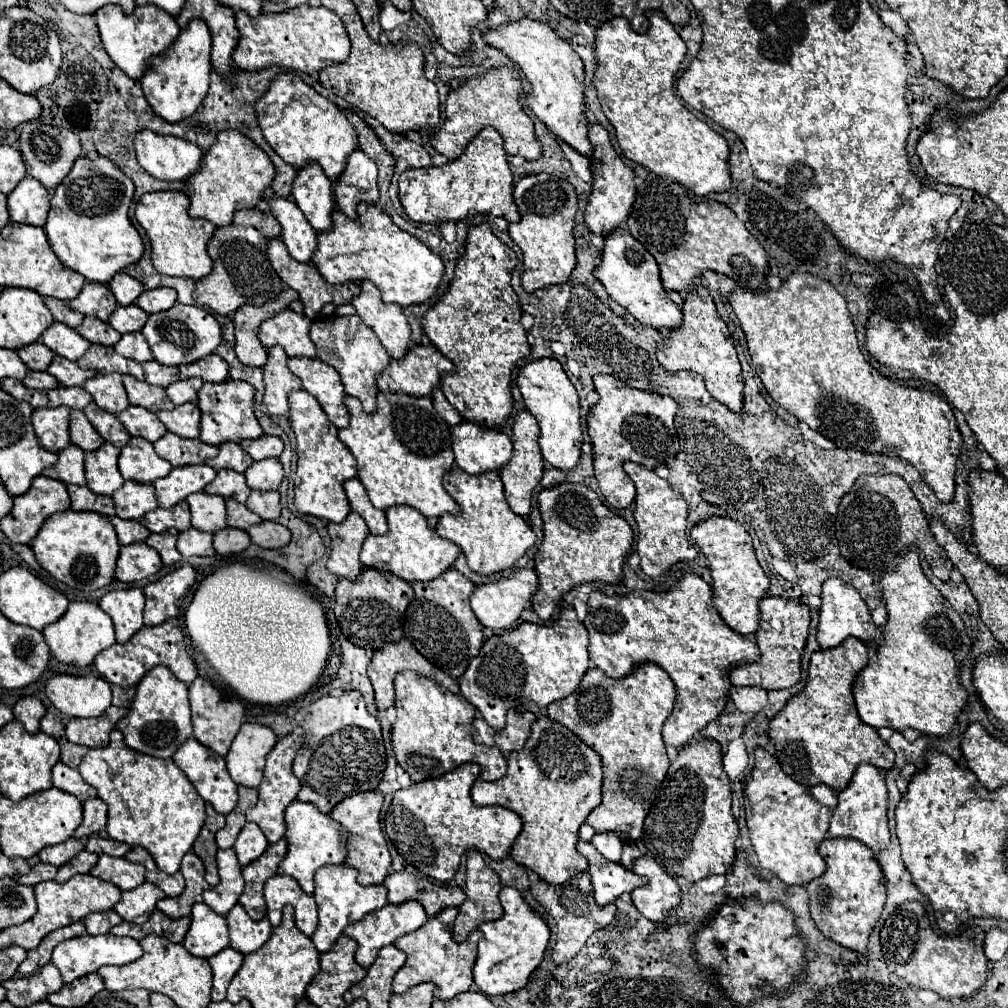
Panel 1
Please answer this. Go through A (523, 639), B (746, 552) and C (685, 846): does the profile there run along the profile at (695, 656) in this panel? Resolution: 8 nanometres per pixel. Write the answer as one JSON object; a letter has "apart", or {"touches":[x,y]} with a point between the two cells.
{"A":{"touches":[588,644]},"B":{"touches":[723,619]},"C":{"touches":[687,744]}}

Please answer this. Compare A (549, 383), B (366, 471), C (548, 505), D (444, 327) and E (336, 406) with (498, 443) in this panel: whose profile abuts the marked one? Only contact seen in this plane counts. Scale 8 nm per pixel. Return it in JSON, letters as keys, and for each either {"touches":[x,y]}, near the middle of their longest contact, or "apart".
{"A":"apart","B":{"touches":[451,446]},"C":"apart","D":{"touches":[480,425]},"E":"apart"}

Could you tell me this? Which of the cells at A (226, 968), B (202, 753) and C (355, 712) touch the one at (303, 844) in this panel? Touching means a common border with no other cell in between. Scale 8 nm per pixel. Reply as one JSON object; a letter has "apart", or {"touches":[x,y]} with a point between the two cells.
{"A":"apart","B":"apart","C":{"touches":[313,805]}}

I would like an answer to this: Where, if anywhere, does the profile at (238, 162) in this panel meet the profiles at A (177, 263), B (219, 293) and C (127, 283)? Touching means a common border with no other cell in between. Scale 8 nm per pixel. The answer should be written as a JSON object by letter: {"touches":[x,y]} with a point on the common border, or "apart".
{"A":{"touches":[197,217]},"B":{"touches":[233,216]},"C":"apart"}

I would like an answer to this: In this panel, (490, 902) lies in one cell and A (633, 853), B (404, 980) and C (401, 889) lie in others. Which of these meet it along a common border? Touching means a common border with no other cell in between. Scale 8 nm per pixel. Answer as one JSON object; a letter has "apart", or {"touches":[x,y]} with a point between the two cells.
{"A":"apart","B":{"touches":[453,929]},"C":{"touches":[465,895]}}

